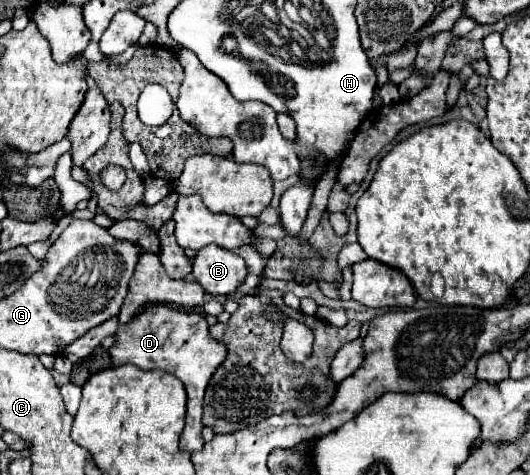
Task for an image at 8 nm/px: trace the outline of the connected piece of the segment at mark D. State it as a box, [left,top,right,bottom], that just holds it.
[108,305,228,453]

